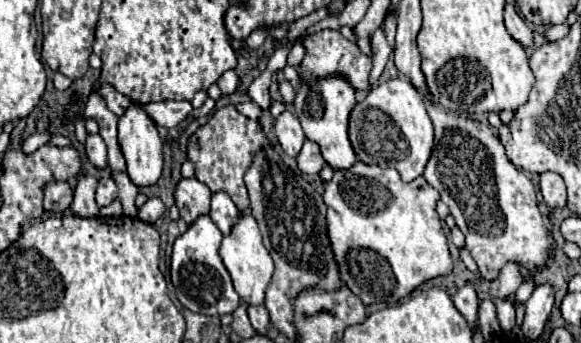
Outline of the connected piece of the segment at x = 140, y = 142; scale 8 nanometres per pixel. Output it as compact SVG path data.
M132 106L126 110L126 114L120 118L118 122L118 142L122 148L122 154L126 158L126 166L128 166L128 176L130 180L142 188L142 186L152 186L158 182L158 178L162 176L162 140L158 136L156 124L152 122L152 118L140 108L140 106Z

